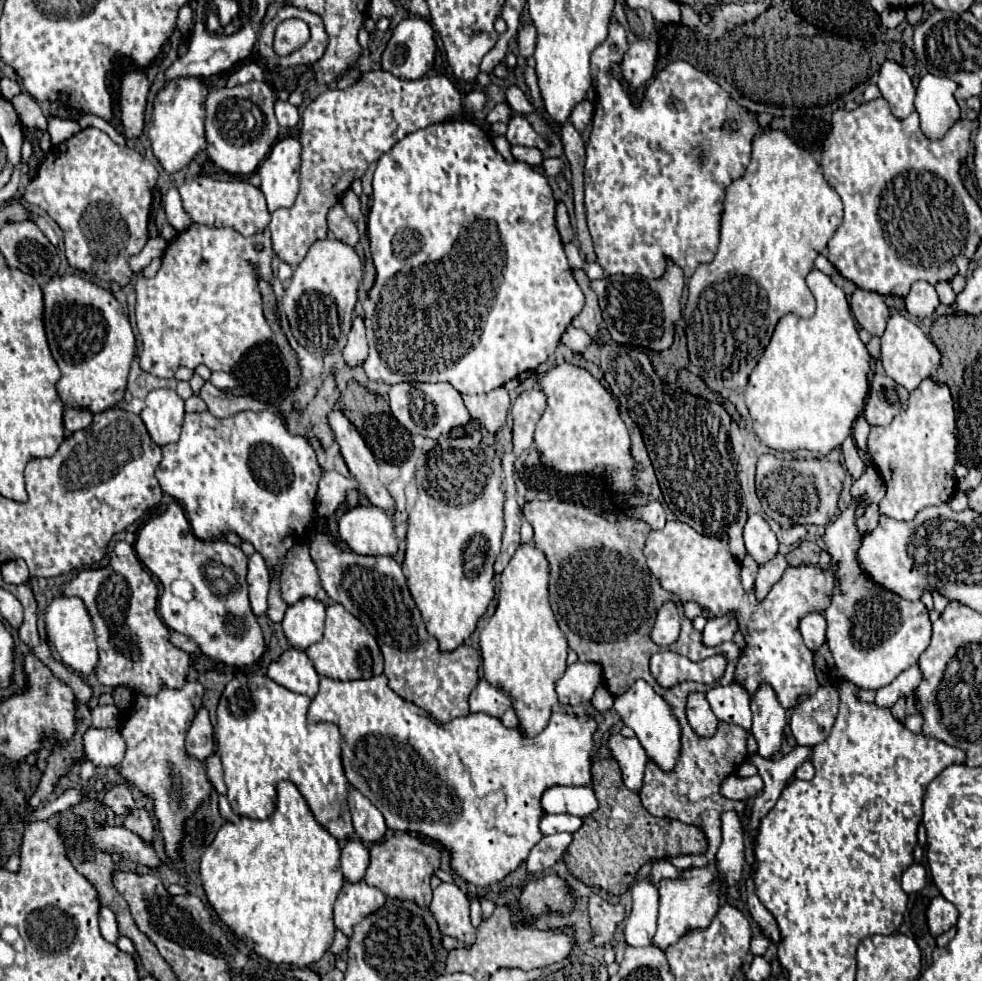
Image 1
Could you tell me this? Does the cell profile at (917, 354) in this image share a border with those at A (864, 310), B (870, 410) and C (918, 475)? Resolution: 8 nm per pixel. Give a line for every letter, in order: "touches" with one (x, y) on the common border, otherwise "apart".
A: touches (885, 325)
B: touches (890, 377)
C: touches (920, 383)

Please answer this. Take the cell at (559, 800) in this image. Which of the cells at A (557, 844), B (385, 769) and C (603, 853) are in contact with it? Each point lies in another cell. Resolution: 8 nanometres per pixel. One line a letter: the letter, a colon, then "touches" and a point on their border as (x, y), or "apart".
A: apart
B: touches (558, 785)
C: touches (595, 799)

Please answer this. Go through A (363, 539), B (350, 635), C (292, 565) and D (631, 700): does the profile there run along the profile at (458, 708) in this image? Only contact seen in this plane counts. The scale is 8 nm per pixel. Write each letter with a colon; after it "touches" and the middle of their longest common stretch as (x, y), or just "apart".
A: touches (369, 555)
B: touches (361, 623)
C: touches (315, 565)
D: apart

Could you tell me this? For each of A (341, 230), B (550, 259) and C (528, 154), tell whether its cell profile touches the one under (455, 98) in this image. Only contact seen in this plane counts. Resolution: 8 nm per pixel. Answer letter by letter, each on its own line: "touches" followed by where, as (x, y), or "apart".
A: touches (326, 217)
B: touches (410, 133)
C: apart

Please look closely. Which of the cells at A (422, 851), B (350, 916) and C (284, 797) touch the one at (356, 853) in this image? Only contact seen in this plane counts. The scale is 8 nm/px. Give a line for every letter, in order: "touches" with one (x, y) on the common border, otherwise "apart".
A: touches (369, 863)
B: touches (353, 882)
C: touches (340, 863)

